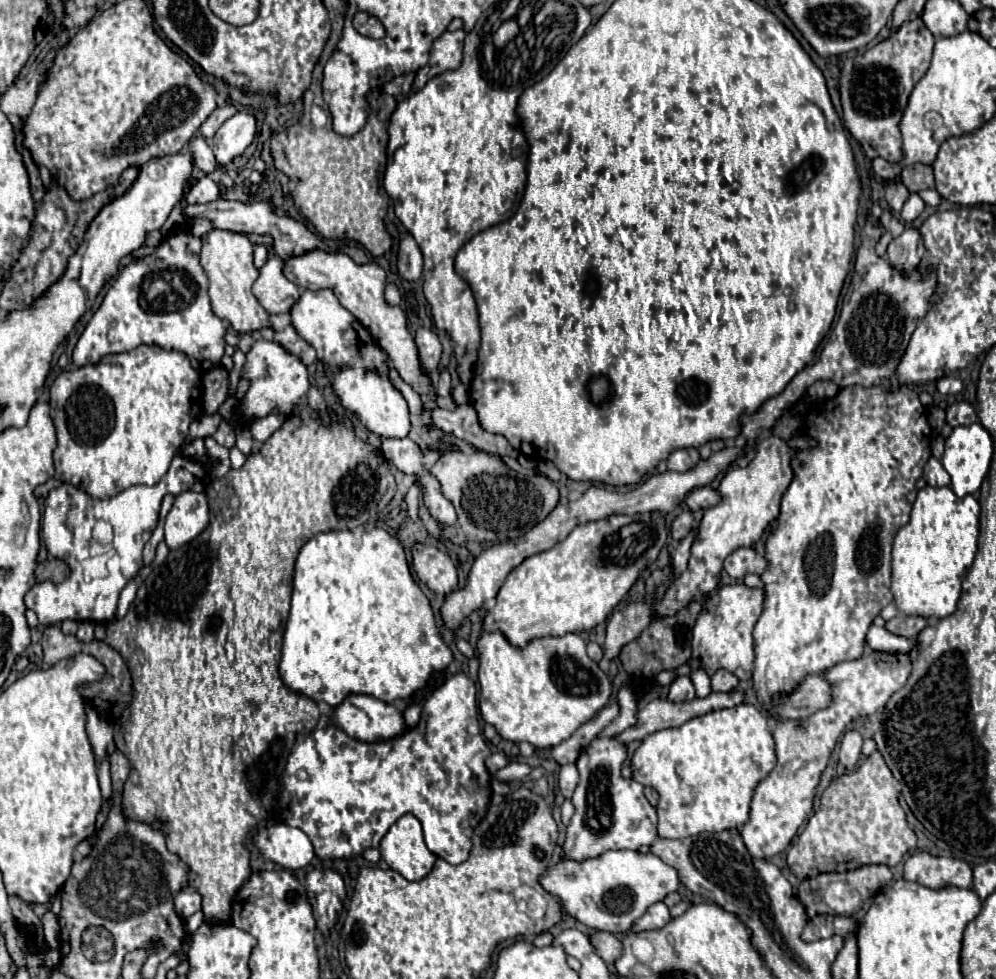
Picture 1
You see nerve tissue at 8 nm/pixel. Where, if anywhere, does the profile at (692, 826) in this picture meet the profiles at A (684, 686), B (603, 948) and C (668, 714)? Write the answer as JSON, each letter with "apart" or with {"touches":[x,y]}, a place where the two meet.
{"A":"apart","B":"apart","C":{"touches":[691,719]}}

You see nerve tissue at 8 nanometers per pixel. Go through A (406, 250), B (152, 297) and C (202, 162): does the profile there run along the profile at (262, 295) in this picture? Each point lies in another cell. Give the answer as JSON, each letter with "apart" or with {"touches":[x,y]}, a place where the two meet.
{"A":"apart","B":"apart","C":"apart"}

